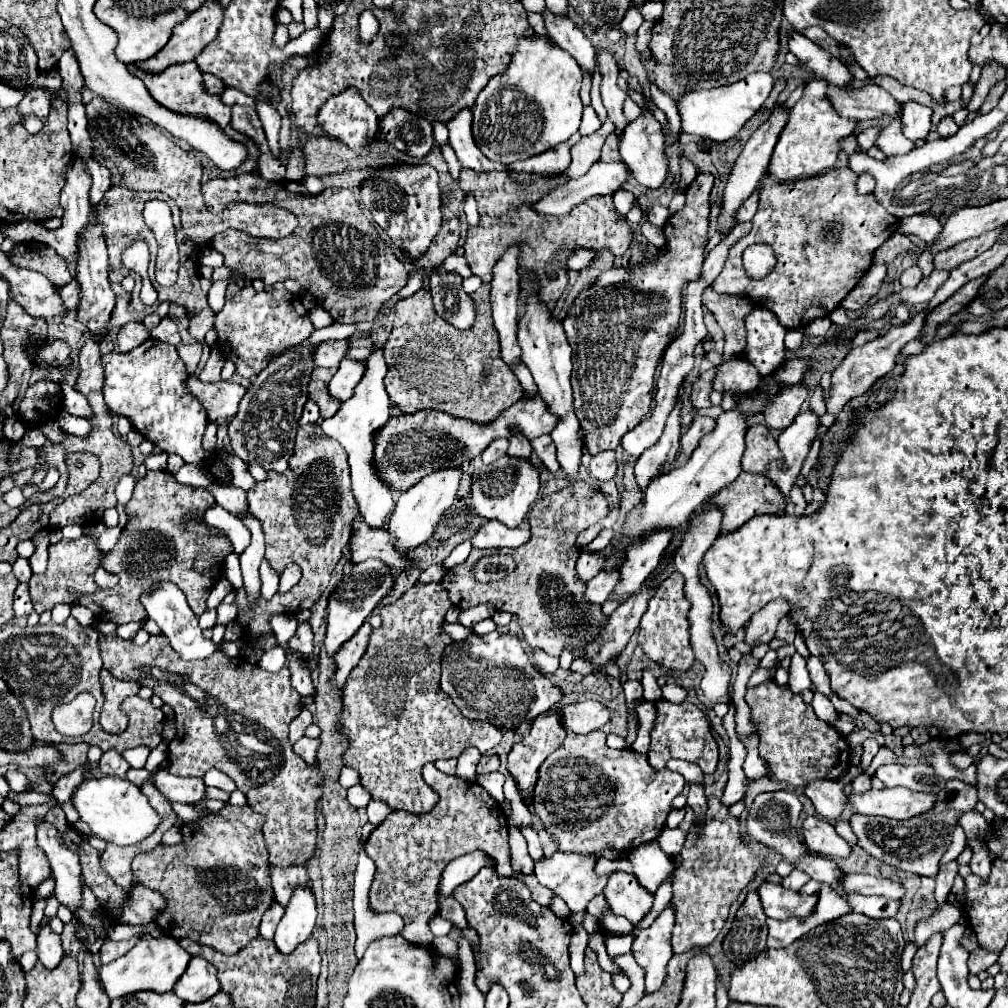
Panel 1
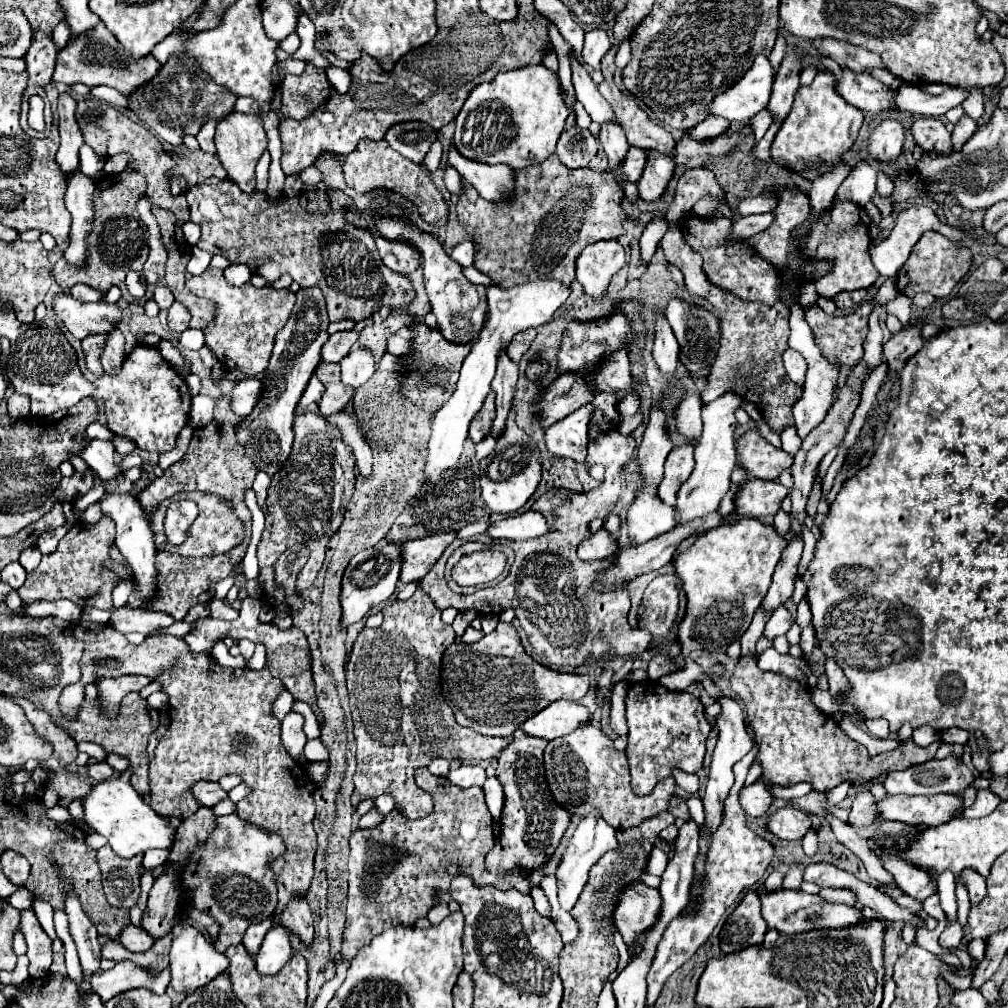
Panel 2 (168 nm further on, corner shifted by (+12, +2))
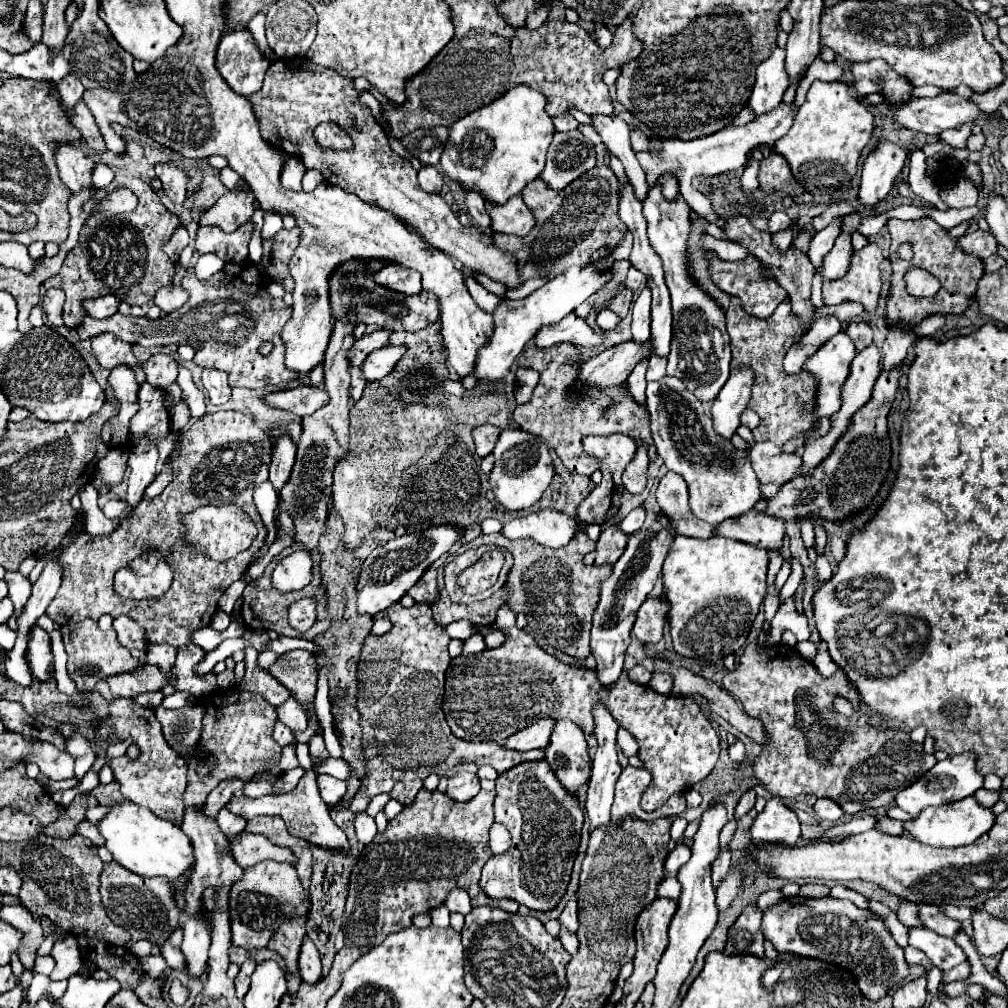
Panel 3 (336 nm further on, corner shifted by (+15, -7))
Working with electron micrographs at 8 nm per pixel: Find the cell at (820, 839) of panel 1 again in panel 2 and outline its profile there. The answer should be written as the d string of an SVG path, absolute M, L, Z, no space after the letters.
M785 806L769 816L767 828L781 840L801 840L811 828L811 820L807 812Z

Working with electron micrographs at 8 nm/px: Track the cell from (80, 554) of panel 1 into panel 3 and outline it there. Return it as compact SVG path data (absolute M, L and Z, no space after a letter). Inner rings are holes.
M218 411L204 415L184 429L180 443L182 449L172 463L174 479L158 497L144 497L130 523L120 523L108 537L82 533L60 553L58 561L62 565L62 585L58 595L48 605L48 615L58 625L66 625L70 619L98 621L104 613L112 617L128 615L146 631L150 641L170 643L172 647L188 645L190 633L210 625L214 613L218 611L218 599L222 593L242 577L248 563L254 559L254 551L264 545L266 527L262 525L252 503L252 493L262 481L268 479L272 437L258 429L246 413ZM208 503L236 503L248 511L258 527L258 537L252 541L252 547L228 563L212 563L210 559L180 547L180 515L184 515L184 511L192 511L192 507ZM146 549L156 549L168 559L168 565L174 571L172 587L162 597L154 599L122 599L114 591L114 575Z

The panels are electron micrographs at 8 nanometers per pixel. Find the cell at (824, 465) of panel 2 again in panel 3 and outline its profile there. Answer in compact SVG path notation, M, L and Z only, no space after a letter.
M807 515L803 519L803 523L801 525L801 537L807 549L815 545L814 525L810 515Z

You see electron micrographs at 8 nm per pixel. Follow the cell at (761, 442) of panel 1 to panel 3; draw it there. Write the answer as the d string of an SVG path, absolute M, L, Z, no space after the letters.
M770 441L754 443L748 451L748 457L760 483L782 485L790 481L796 475L796 467L800 467L800 455L782 453L782 449Z

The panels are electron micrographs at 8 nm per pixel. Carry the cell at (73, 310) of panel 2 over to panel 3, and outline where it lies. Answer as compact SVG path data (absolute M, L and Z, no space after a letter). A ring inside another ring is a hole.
M188 269L182 283L192 295L190 301L174 313L164 315L156 321L150 321L148 317L126 317L122 313L116 313L108 319L92 319L90 315L86 315L76 327L78 337L86 341L102 333L114 333L118 339L130 345L140 343L144 347L188 343L196 349L194 362L203 368L226 371L230 387L264 389L268 385L282 385L298 377L284 367L284 345L280 343L280 331L292 311L288 307L286 315L286 305L282 299L270 297L258 285L248 287L240 281L240 277L228 275L224 271L214 273L206 281L198 281ZM264 341L274 341L274 349L268 355L260 353L260 345Z

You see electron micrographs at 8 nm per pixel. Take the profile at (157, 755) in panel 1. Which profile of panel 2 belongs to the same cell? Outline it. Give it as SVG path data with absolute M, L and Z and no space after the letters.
M130 767L117 778L109 778L105 782L99 782L89 796L83 798L85 808L85 822L95 828L101 836L105 836L121 858L133 858L137 854L145 854L149 848L173 848L175 844L175 828L169 824L167 818L159 816L151 806L135 792L131 786Z

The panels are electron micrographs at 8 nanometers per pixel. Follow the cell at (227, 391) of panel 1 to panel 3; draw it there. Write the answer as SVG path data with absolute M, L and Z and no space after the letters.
M300 385L294 389L284 389L284 391L276 391L276 393L268 393L264 397L266 405L294 413L298 417L310 415L314 413L320 405L324 405L324 401L328 403L328 395L324 389L314 389L308 385Z

